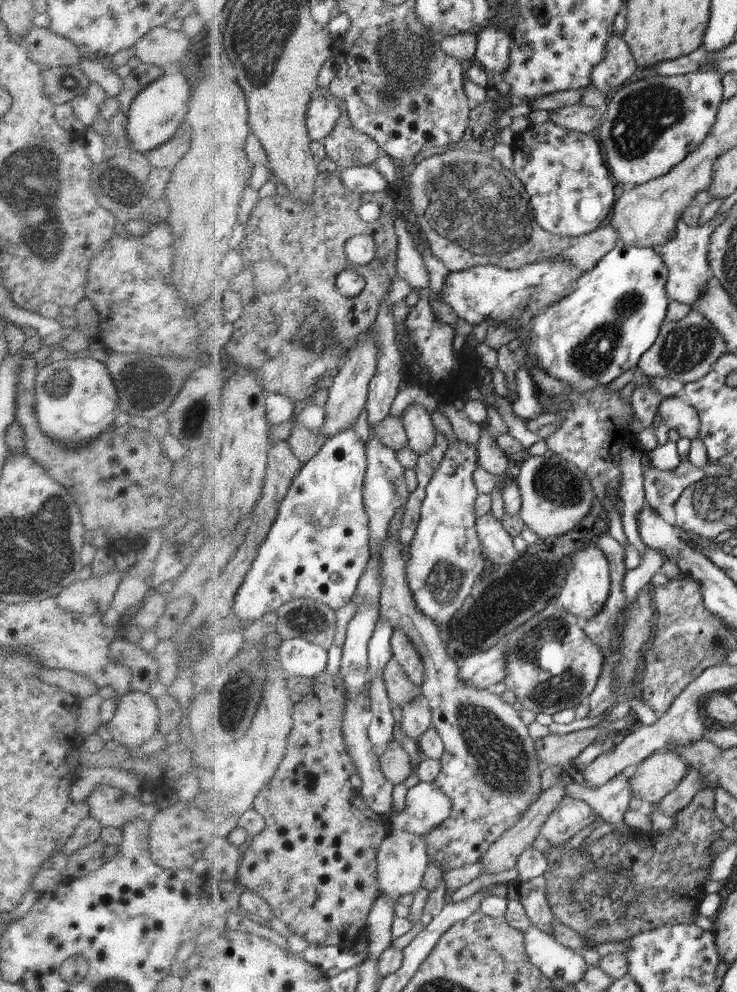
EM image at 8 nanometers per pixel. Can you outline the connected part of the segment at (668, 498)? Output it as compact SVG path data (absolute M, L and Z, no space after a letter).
M677 441L676 450L682 457L674 470L663 471L652 466L643 468L645 500L652 506L652 510L660 512L662 508L670 508L685 488L699 478L704 478L705 474L686 460L685 454L690 452L690 448L690 442Z

